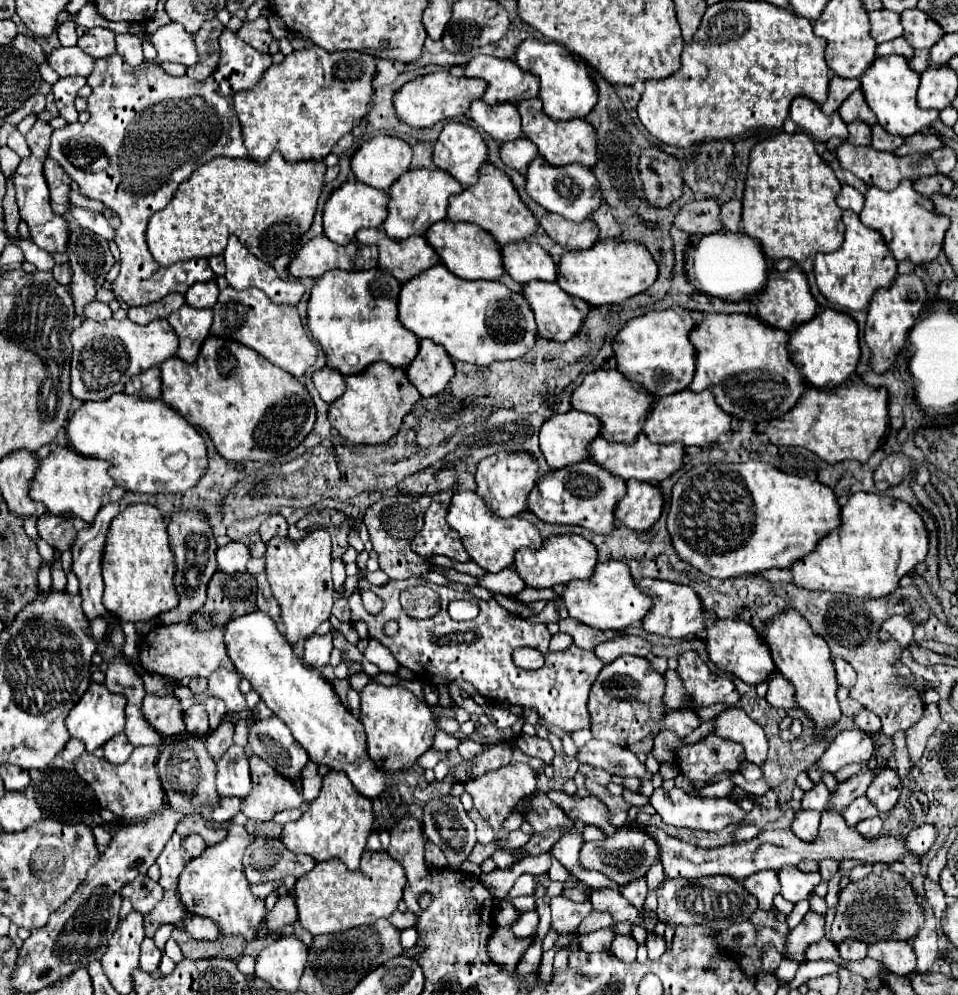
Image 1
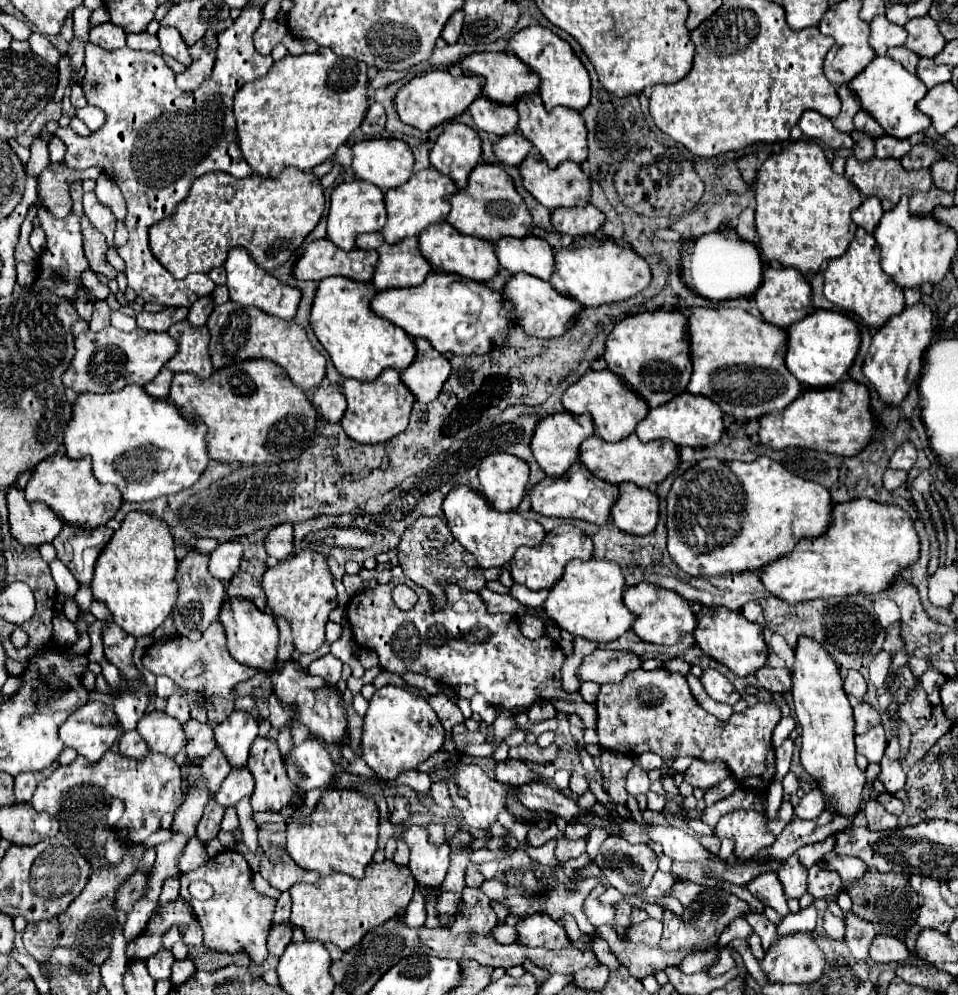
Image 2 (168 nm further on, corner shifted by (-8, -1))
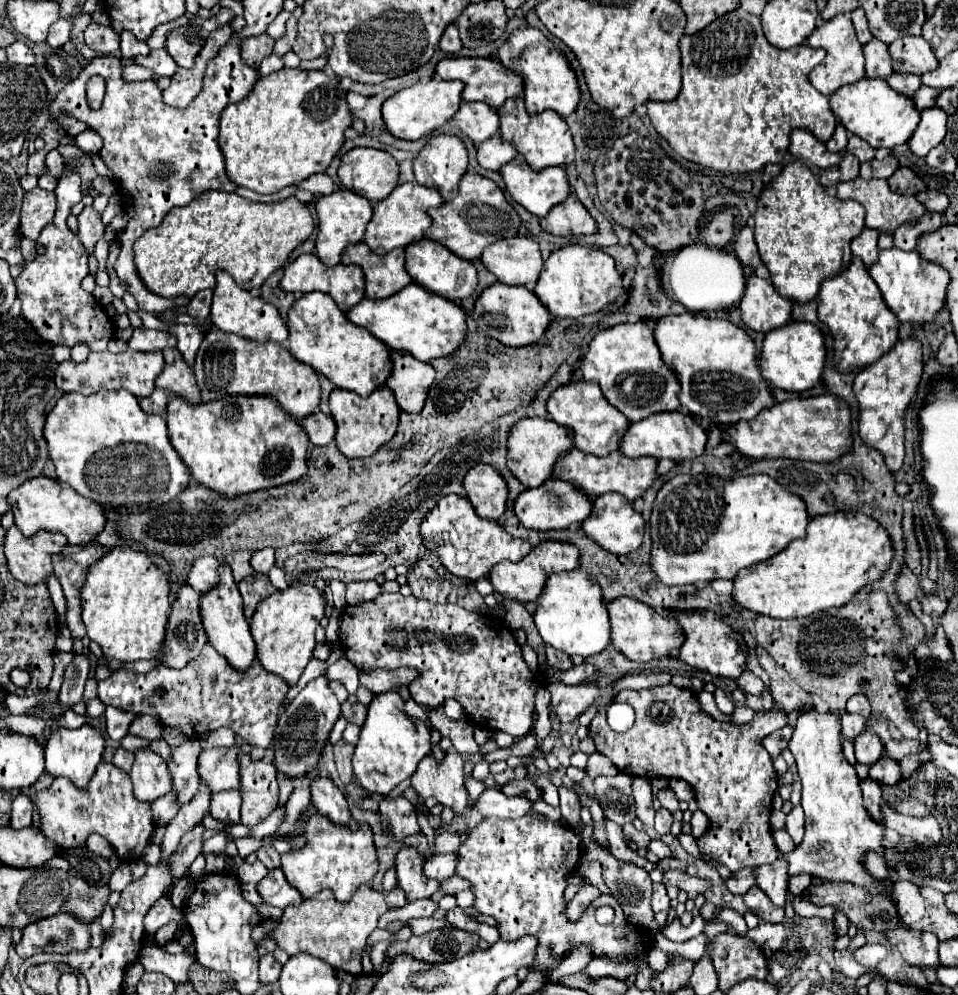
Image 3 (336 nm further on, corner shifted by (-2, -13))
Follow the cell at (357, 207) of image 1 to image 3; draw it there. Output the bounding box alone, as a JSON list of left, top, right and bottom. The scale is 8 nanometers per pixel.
[316,188,372,266]

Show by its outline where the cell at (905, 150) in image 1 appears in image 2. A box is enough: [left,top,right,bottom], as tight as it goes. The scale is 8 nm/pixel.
[900,144,942,170]

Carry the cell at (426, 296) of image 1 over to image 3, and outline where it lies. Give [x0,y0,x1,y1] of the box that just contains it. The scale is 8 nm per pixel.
[348,286,466,362]

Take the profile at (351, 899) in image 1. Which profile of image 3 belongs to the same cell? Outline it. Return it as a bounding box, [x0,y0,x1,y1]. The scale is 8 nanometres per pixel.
[272,884,390,974]

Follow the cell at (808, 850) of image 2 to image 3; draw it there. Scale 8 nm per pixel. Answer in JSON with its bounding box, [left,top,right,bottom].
[788,874,812,896]

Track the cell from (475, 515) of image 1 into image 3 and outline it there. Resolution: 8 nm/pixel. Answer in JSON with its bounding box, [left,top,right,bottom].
[420,494,532,580]

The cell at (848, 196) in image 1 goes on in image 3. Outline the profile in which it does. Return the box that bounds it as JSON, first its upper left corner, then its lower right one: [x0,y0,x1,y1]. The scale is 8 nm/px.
[852,226,878,266]

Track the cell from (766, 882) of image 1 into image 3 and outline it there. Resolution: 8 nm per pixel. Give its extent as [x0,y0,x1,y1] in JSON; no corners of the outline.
[744,886,784,924]

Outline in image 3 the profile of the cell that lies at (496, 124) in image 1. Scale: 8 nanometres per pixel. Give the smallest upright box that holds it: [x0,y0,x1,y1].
[454,102,498,144]

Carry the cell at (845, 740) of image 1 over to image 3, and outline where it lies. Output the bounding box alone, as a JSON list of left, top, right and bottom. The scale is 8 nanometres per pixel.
[854,730,884,766]

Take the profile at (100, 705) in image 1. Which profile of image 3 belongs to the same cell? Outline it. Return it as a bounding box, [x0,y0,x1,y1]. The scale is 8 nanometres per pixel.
[46,724,106,788]

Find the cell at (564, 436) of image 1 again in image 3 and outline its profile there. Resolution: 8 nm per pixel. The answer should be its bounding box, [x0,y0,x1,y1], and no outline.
[508,418,574,488]

